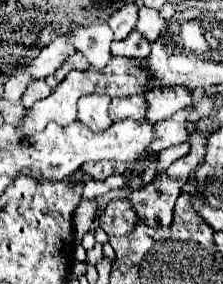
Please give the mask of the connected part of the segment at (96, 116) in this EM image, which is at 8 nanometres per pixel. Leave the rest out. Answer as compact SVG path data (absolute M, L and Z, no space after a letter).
M86 95L78 101L78 119L92 131L106 131L112 121L108 117L110 97L108 95Z

